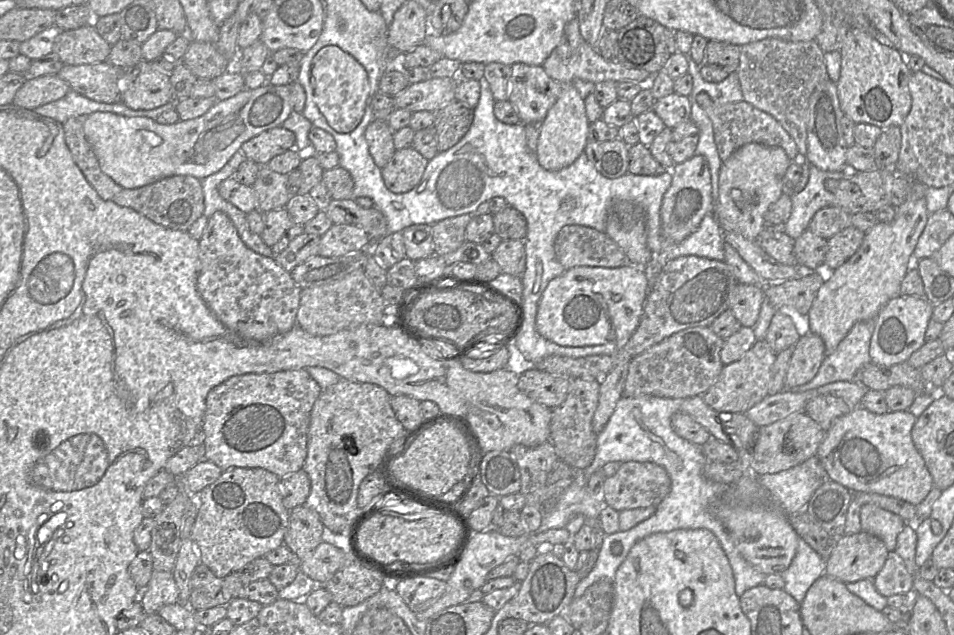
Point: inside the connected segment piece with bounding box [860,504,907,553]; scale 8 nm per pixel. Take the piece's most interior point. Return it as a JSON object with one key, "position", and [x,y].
{"position":[886,525]}

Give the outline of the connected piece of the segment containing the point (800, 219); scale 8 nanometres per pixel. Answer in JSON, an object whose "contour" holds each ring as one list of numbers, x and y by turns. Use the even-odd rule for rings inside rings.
{"contour":[[811,164,806,187,801,192,791,195,792,211,784,224,784,233,796,239,806,231,815,213,831,206,833,201,834,195,825,188,825,181,843,178,848,177,844,177,841,172,824,171]]}

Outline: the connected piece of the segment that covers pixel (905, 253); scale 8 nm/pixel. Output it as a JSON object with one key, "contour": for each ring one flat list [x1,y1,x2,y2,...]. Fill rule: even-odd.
{"contour":[[925,197,908,199,895,207,895,217,889,223,878,222,865,232,857,251,833,271,824,271,827,276,807,314,809,329,819,335,825,343,825,356,833,353,851,328,858,322,875,319,880,310,892,298,900,294,901,283,909,270,910,257,928,221]]}

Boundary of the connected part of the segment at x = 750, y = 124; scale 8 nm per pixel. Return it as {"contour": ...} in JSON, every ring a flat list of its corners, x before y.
{"contour":[[705,92,697,94,696,101,712,123,714,141,722,162,728,159,738,148,751,142,767,146,779,146,785,150,791,161,794,161,798,156,797,145,783,126,772,115,756,108,749,102,743,100,718,104]]}

